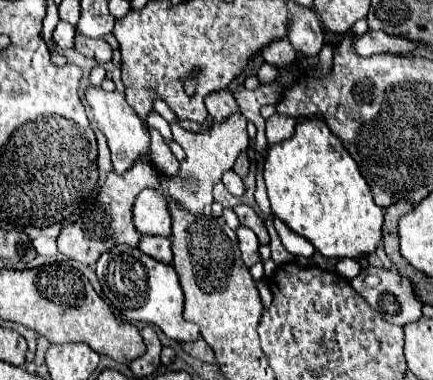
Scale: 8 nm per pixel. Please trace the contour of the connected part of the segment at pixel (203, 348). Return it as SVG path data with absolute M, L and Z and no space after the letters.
M199 337L197 341L191 341L191 343L181 343L181 347L183 347L185 353L189 353L191 357L195 357L195 359L199 359L199 361L205 361L205 363L213 363L213 361L215 361L213 351L211 351L211 347L203 341L203 337Z

